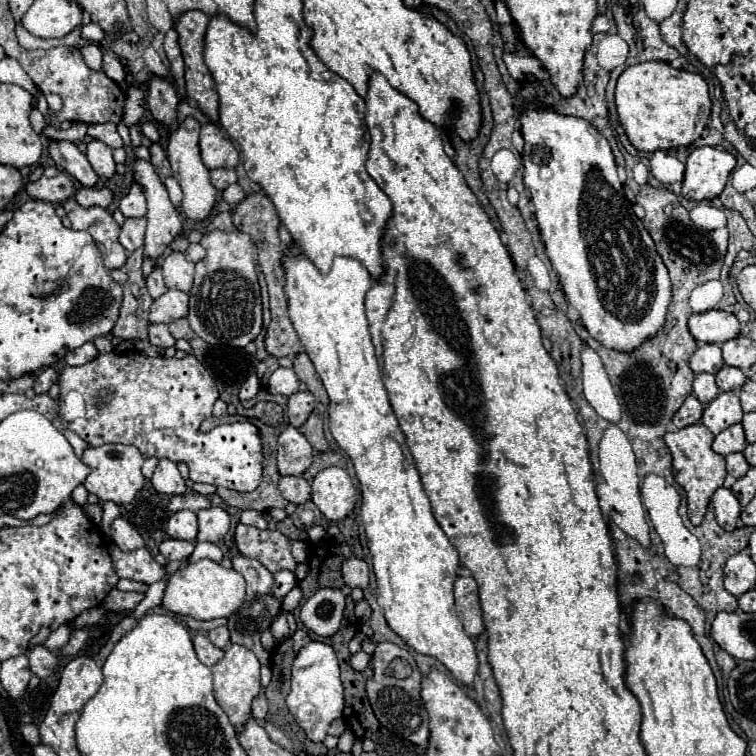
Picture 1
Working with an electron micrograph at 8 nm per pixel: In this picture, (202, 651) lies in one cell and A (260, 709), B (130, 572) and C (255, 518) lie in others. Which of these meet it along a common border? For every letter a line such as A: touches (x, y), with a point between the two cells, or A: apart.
A: apart
B: apart
C: apart

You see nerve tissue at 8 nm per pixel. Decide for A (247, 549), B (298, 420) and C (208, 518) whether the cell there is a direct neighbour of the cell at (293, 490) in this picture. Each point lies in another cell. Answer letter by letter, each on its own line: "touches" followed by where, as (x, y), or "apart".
A: apart
B: apart
C: apart

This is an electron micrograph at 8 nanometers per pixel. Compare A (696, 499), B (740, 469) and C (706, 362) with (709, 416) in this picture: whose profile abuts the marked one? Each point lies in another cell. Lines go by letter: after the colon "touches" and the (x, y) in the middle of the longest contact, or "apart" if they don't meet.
A: touches (707, 427)
B: apart
C: apart

